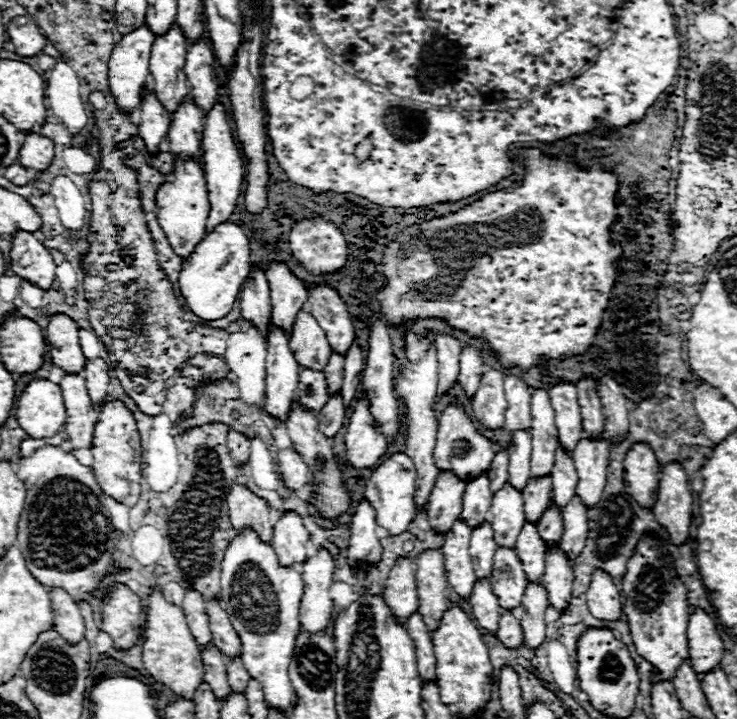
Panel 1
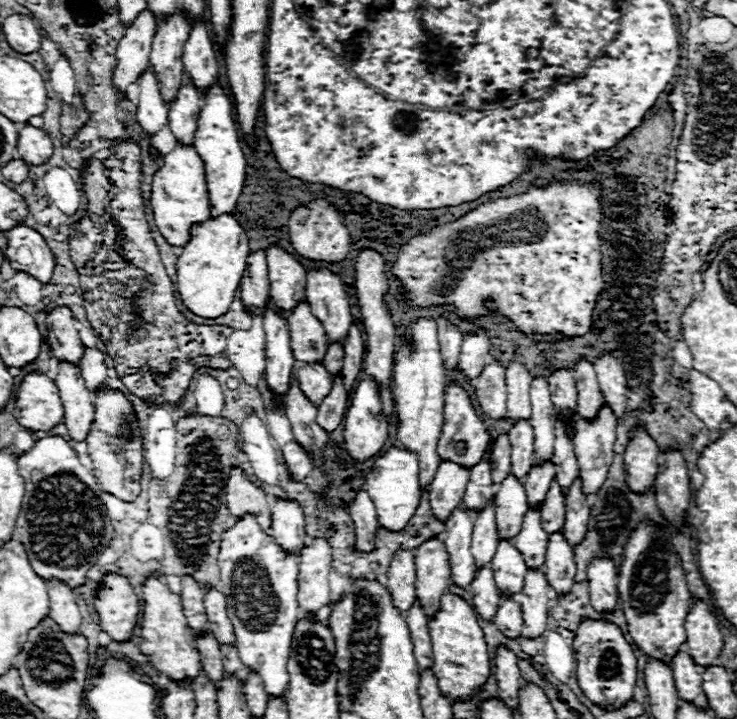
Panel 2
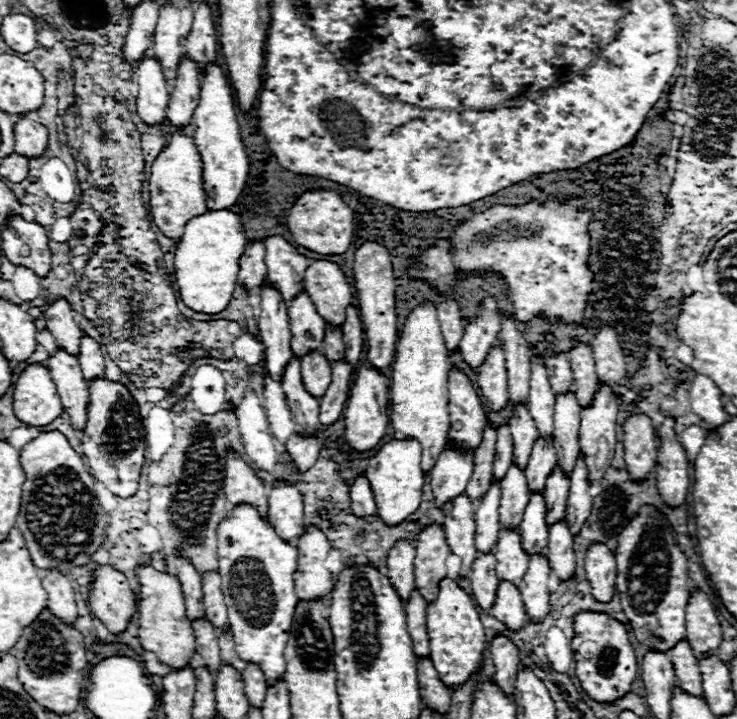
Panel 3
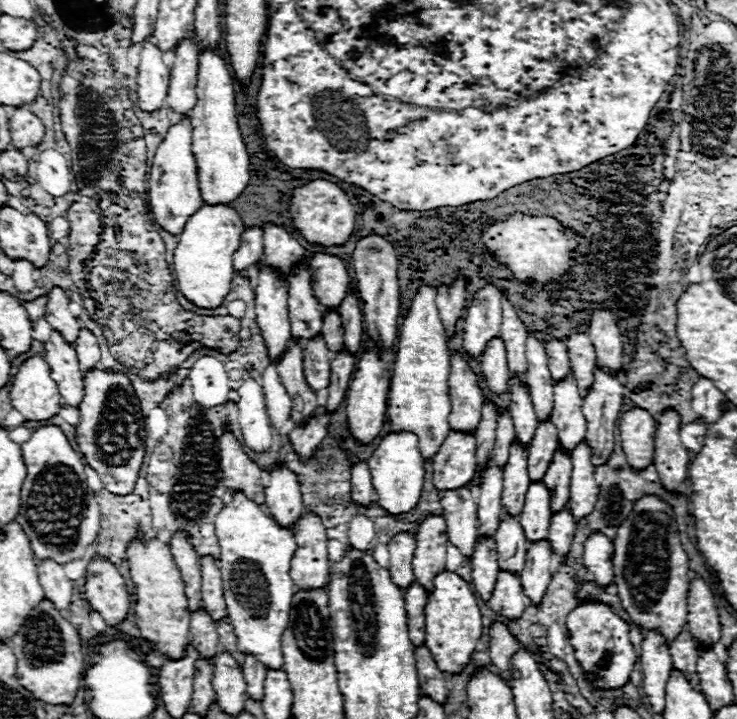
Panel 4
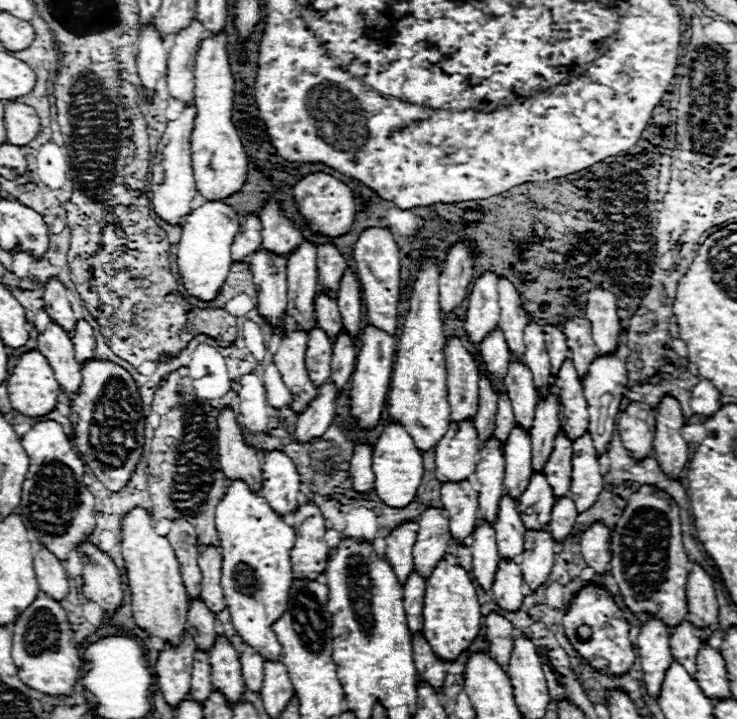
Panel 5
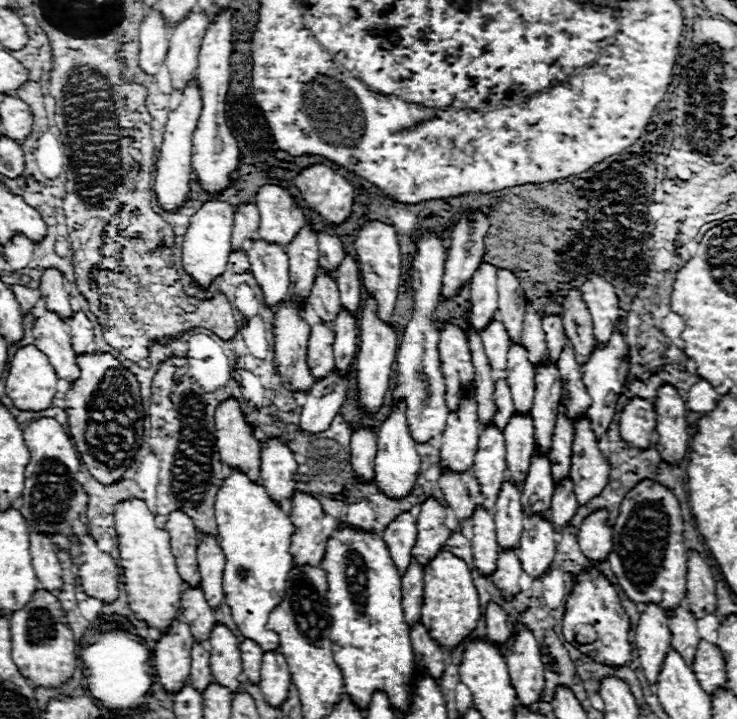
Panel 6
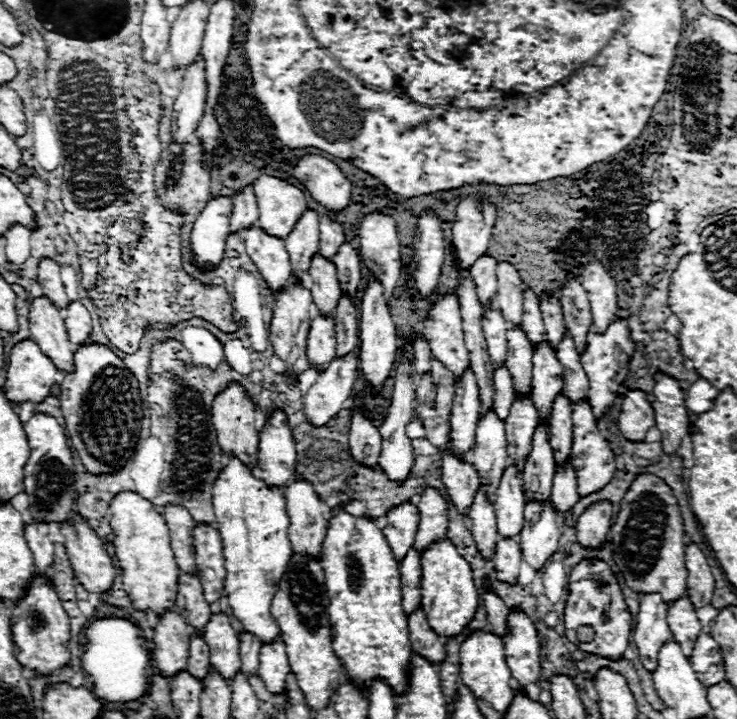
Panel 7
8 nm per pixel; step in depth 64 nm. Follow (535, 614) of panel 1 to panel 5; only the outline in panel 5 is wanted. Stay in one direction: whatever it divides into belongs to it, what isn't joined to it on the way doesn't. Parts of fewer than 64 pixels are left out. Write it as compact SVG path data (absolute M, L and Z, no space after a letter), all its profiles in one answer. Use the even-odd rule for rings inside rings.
M526 530L524 554L520 556L520 570L524 582L536 592L550 576L554 566L554 540L550 532L530 532Z

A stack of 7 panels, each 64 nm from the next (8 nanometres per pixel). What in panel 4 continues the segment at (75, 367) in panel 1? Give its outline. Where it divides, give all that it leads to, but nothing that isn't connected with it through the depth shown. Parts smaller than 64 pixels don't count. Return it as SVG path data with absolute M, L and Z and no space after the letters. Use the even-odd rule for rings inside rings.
M52 288L48 294L48 304L46 304L46 320L54 330L60 330L64 334L64 342L76 342L78 332L80 332L80 322L70 314L68 310L68 294L62 288Z

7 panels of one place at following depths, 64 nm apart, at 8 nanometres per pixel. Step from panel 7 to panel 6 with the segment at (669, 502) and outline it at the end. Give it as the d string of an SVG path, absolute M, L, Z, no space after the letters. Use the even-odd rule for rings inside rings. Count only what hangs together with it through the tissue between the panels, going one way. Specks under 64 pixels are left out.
M642 480L626 494L624 504L620 506L620 516L616 518L616 524L612 526L612 532L614 532L612 552L608 556L608 562L624 594L636 606L656 602L656 606L664 606L666 612L676 612L676 606L682 606L686 598L686 572L688 572L688 552L684 546L684 536L682 536L684 522L682 522L680 504L676 496L658 482Z

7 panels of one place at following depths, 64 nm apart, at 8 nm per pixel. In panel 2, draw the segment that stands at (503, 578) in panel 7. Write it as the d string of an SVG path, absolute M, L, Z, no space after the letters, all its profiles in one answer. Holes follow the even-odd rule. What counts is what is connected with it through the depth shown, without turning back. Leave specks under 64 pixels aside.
M502 598L500 610L496 612L496 618L494 618L494 624L506 638L520 638L524 632L524 620L522 620L518 602Z

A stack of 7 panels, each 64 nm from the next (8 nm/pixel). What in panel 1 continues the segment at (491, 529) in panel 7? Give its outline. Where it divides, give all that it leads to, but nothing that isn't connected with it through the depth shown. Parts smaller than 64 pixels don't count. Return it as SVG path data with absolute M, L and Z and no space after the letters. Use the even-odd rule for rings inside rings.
M482 580L482 582L474 584L470 604L472 604L472 614L474 614L476 622L478 622L478 626L482 630L486 630L488 634L496 636L502 608L498 606L498 600L496 600L488 580Z

